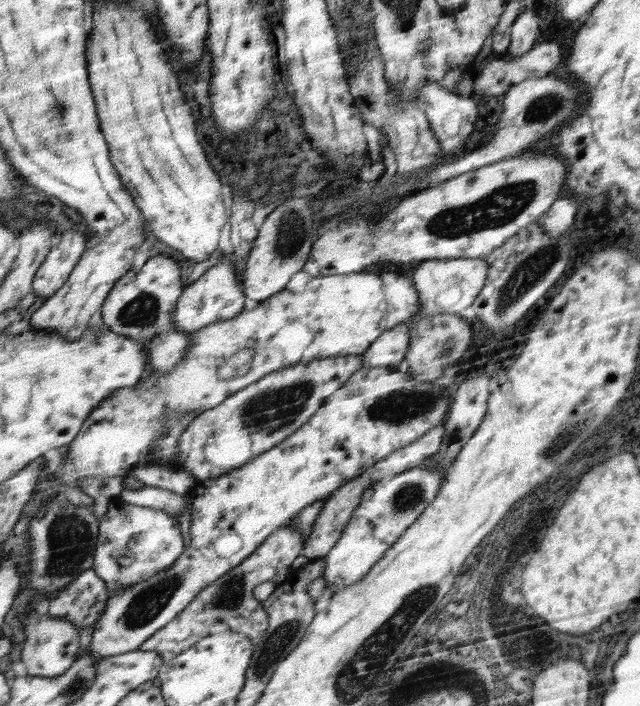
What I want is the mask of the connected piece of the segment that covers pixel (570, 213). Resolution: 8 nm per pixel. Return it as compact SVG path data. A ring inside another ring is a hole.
M560 196L560 200L556 200L551 208L537 221L544 228L544 232L552 232L552 236L560 236L562 232L566 232L578 212L578 202L572 196Z

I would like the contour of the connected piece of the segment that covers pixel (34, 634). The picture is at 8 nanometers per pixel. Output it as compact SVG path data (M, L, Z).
M34 608L25 617L25 623L27 624L28 641L25 643L21 660L28 668L28 674L48 678L66 674L74 666L77 661L76 654L82 648L81 630L75 625L75 622L51 613L37 615Z

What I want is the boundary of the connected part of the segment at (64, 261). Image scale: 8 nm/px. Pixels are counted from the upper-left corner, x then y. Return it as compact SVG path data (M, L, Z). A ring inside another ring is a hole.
M66 231L60 235L58 244L50 251L46 262L38 271L34 281L33 291L38 297L44 297L46 301L64 289L66 282L75 271L78 263L86 254L86 233Z

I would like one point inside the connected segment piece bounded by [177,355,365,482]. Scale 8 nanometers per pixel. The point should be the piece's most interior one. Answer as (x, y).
(248, 424)

